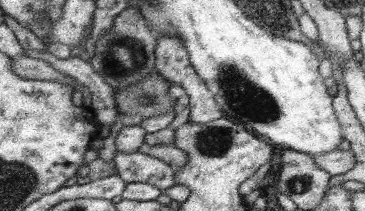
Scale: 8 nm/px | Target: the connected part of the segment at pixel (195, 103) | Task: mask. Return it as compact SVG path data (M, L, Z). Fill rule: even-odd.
M158 36L156 71L172 85L180 85L186 91L189 98L188 106L190 107L189 121L208 123L226 116L224 108L221 108L213 91L207 88L207 84L203 82L203 78L197 74L193 64L191 64L190 54L187 52L181 38L177 38L177 36Z

